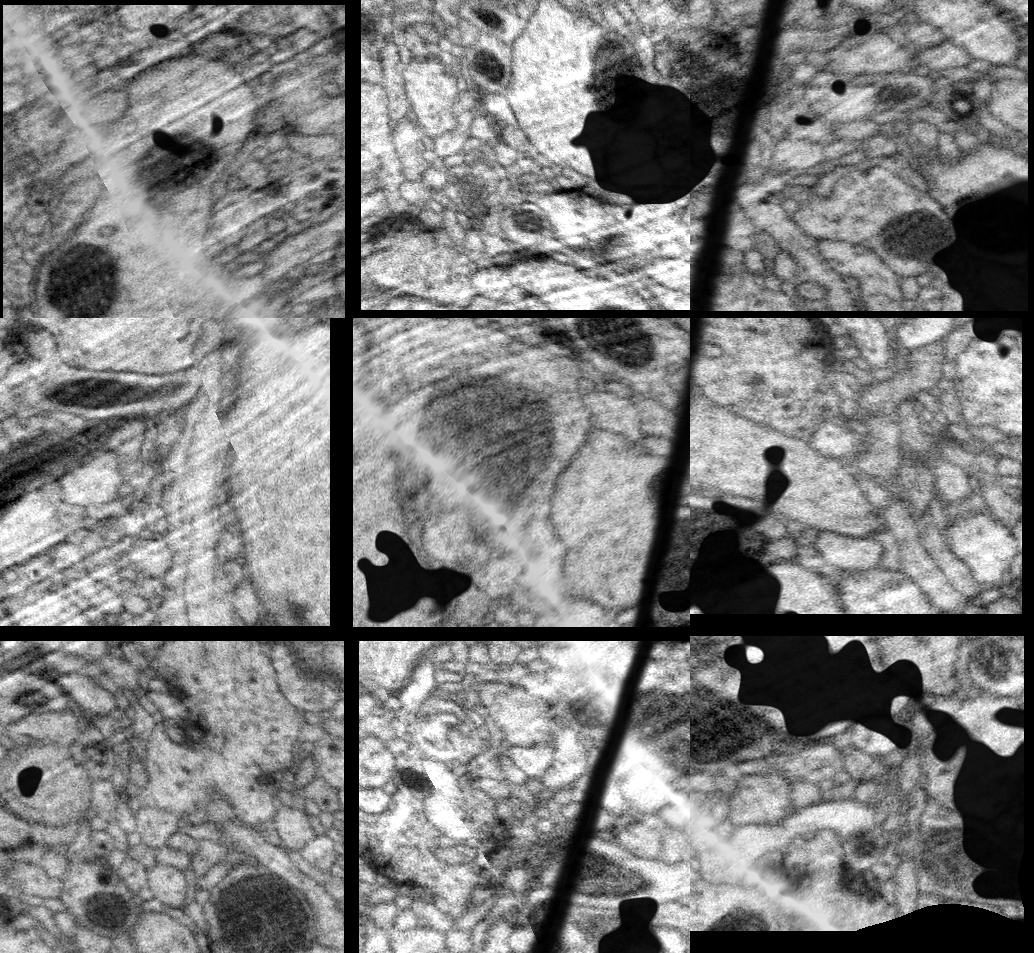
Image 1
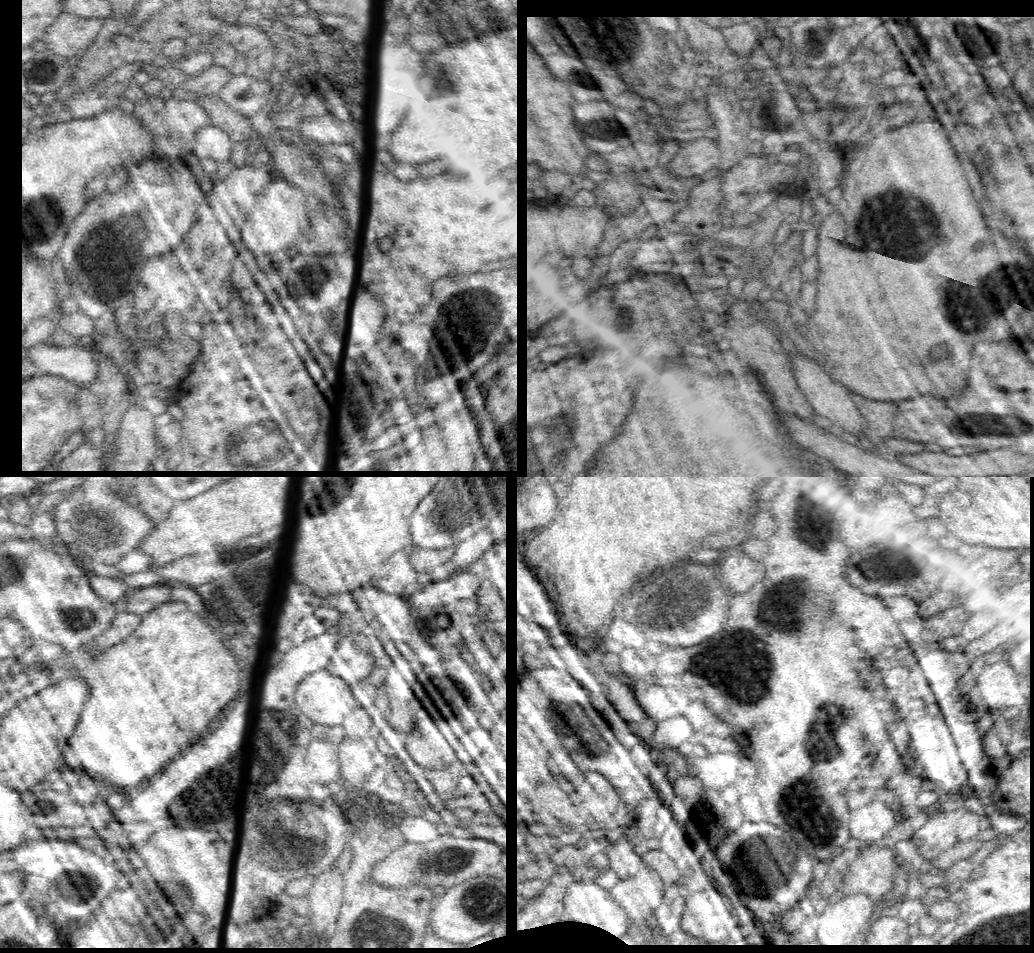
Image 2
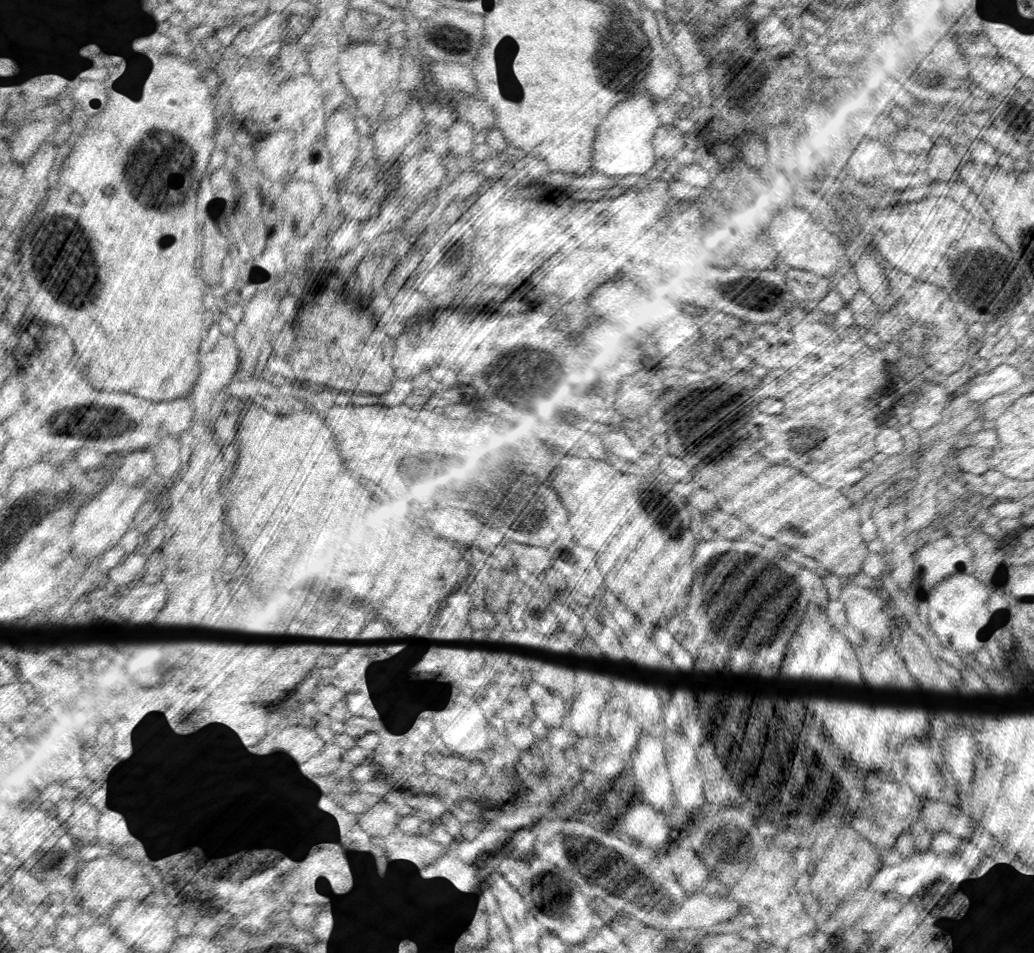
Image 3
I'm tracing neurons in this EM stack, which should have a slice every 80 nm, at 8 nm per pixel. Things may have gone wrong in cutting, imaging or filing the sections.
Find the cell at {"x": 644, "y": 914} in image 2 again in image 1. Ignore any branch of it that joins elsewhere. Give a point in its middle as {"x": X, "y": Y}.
{"x": 417, "y": 947}

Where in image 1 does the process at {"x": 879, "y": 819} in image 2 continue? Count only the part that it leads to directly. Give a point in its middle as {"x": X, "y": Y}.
{"x": 169, "y": 885}

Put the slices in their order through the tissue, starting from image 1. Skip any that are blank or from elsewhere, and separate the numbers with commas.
1, 3, 2

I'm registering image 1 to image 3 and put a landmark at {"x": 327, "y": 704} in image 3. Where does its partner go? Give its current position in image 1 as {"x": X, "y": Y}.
{"x": 317, "y": 789}

